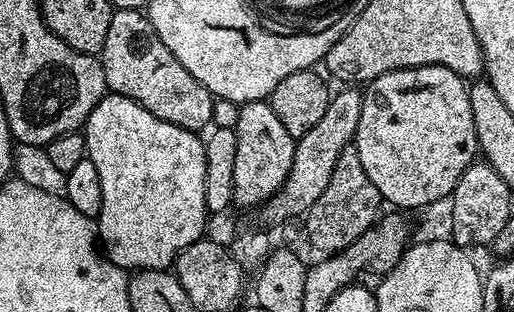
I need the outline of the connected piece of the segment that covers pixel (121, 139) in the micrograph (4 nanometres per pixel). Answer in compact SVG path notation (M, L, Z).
M109 93L93 108L83 132L86 154L99 170L99 183L103 186L103 207L95 224L104 256L126 271L169 269L191 243L206 236L204 140L194 130L167 123L118 93Z

